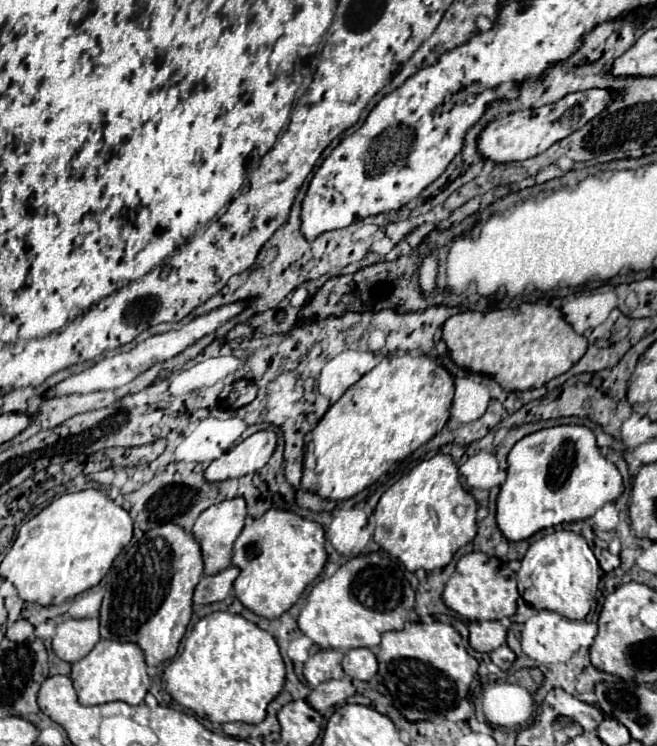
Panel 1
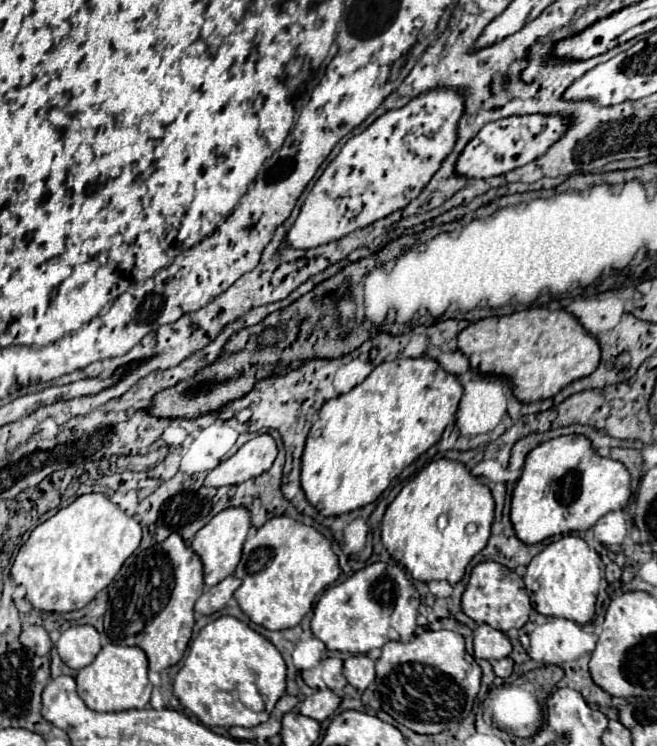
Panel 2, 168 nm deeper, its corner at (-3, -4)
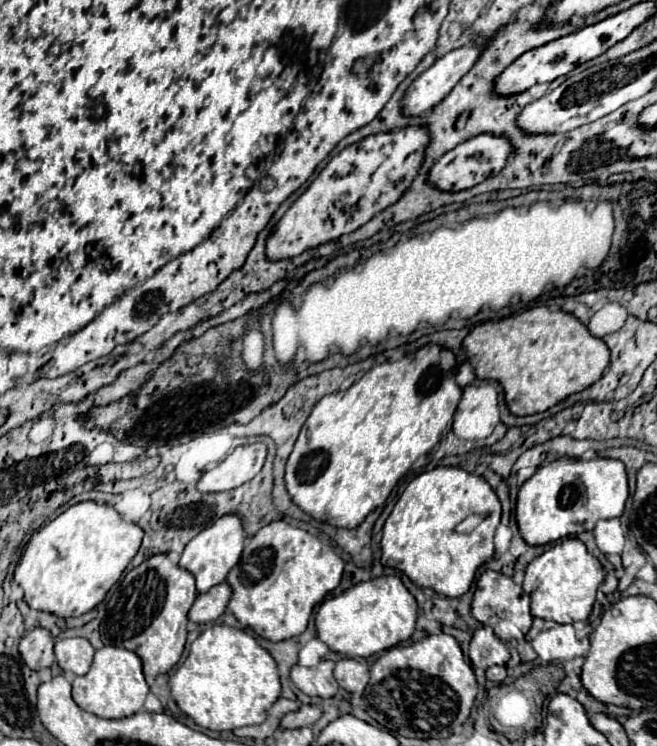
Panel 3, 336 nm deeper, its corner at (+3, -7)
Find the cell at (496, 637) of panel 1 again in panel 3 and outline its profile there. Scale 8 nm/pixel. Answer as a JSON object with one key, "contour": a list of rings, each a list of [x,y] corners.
{"contour":[[[489,626],[475,630],[473,640],[469,644],[469,660],[477,668],[489,668],[495,664],[507,664],[509,650],[507,646],[495,636]]]}

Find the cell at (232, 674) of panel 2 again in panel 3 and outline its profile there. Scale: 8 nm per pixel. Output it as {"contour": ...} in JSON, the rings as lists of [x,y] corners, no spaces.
{"contour":[[[213,624],[191,644],[189,656],[169,678],[177,706],[207,730],[233,730],[263,724],[267,710],[281,696],[279,672],[273,656],[253,636],[227,624]]]}

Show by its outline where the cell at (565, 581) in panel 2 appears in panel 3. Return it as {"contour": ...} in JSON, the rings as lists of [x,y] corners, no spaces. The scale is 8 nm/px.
{"contour":[[[563,538],[545,550],[539,558],[531,560],[525,570],[523,590],[531,596],[531,614],[541,620],[553,620],[559,624],[585,622],[591,614],[595,594],[605,578],[605,570],[599,560],[587,552],[579,538]]]}

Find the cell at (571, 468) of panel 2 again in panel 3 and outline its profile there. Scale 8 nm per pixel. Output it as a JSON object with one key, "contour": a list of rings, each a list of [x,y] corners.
{"contour":[[[557,458],[549,464],[541,464],[519,488],[515,518],[523,540],[531,546],[543,546],[565,536],[593,530],[603,518],[621,516],[627,496],[627,474],[621,460]]]}

